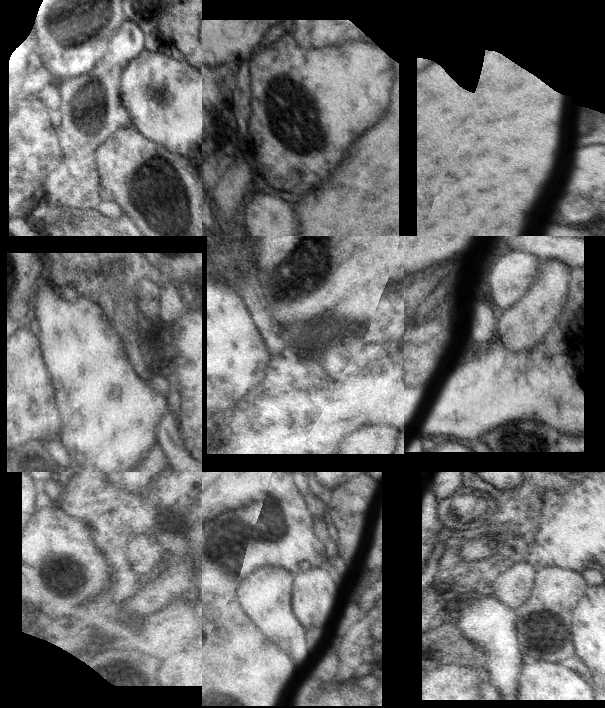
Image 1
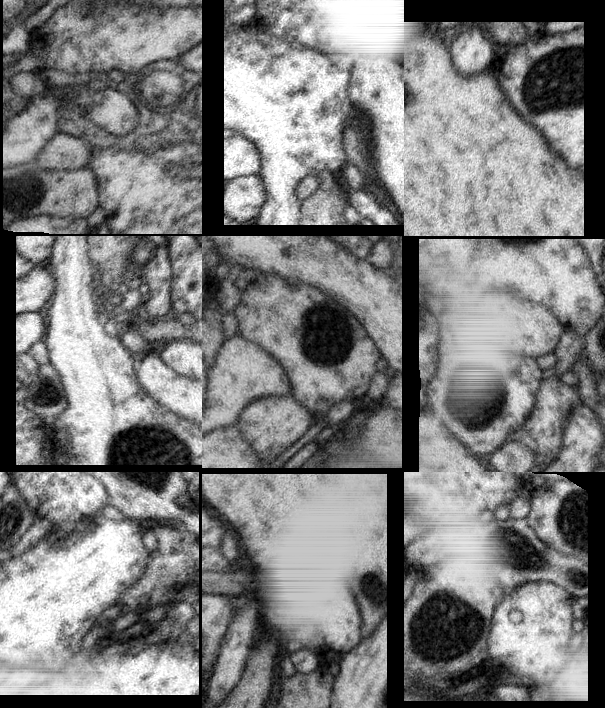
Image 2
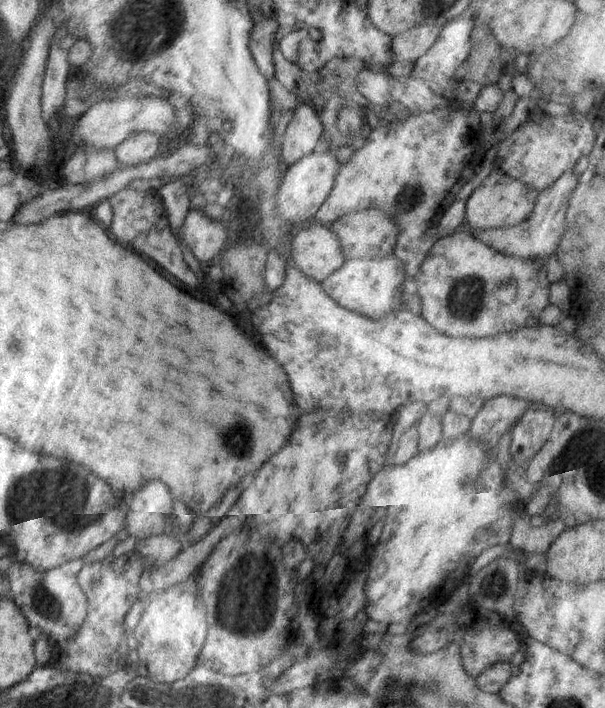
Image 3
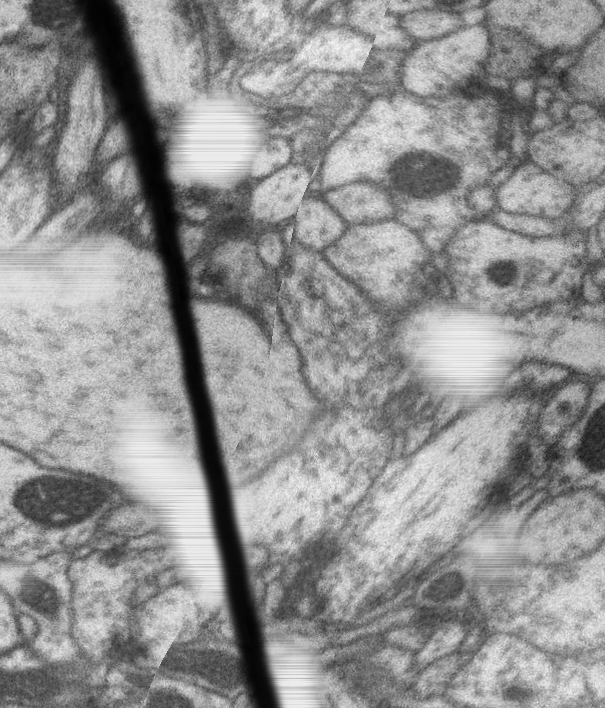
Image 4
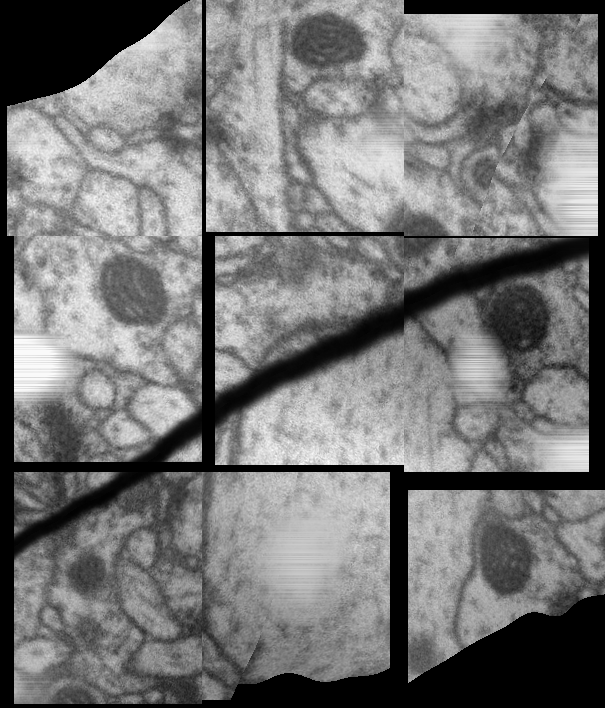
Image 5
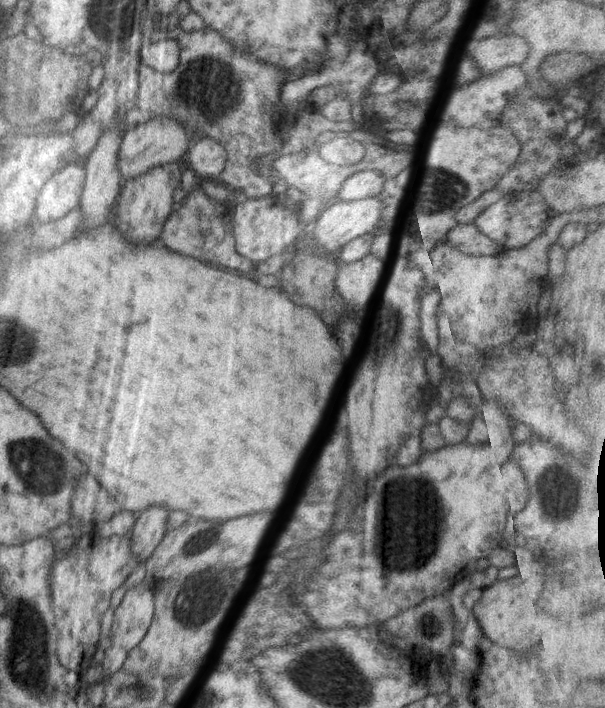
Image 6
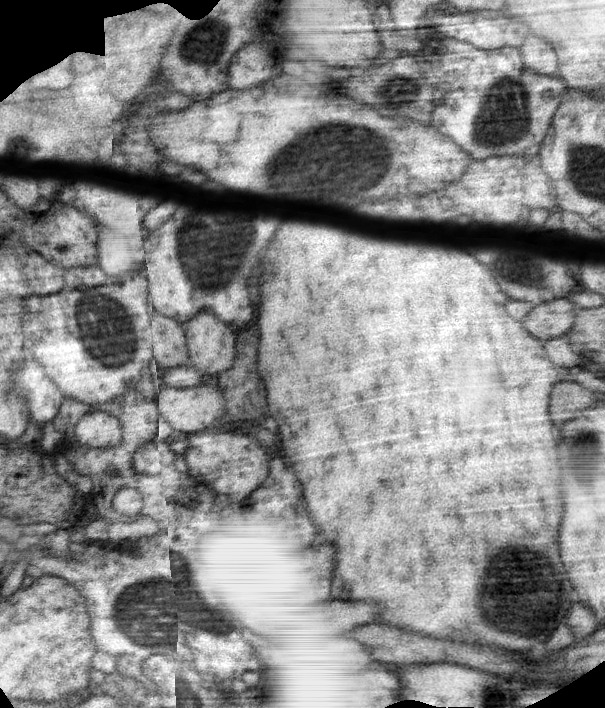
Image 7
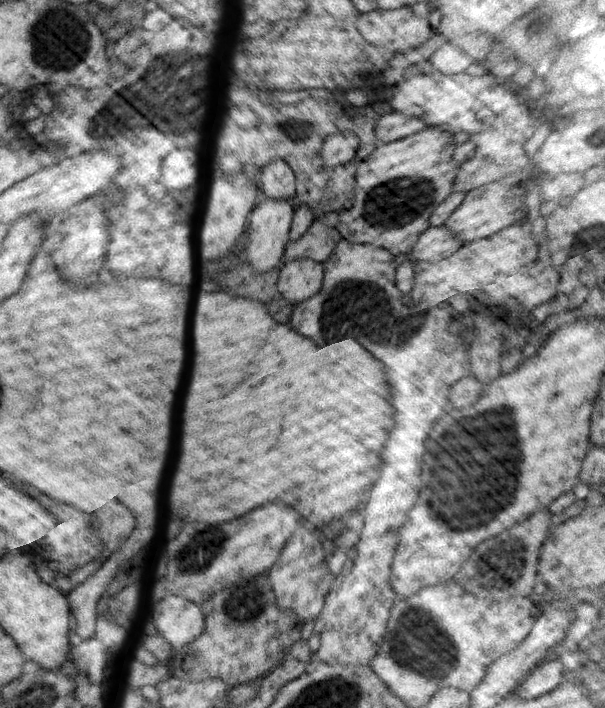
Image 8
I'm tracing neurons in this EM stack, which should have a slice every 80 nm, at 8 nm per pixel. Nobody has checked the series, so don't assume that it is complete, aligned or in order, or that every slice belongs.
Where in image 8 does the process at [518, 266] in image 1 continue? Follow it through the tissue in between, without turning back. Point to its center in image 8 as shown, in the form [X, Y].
[184, 168]

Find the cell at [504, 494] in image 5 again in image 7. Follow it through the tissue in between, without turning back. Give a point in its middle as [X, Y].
[568, 399]

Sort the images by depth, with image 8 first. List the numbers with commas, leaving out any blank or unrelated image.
8, 7, 6, 5, 4, 3, 2, 1

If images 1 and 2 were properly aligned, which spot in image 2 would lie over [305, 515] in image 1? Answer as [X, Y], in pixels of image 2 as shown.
[353, 383]

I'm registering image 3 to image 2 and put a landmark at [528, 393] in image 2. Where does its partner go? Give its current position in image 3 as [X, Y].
[567, 492]

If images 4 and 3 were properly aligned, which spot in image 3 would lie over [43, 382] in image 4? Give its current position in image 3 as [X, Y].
[30, 354]

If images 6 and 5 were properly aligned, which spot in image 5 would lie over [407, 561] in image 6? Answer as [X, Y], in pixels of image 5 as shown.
[438, 227]

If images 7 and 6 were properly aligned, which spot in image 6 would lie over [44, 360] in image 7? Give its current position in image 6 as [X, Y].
[467, 131]

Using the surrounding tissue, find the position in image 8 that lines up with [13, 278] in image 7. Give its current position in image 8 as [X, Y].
[497, 146]

